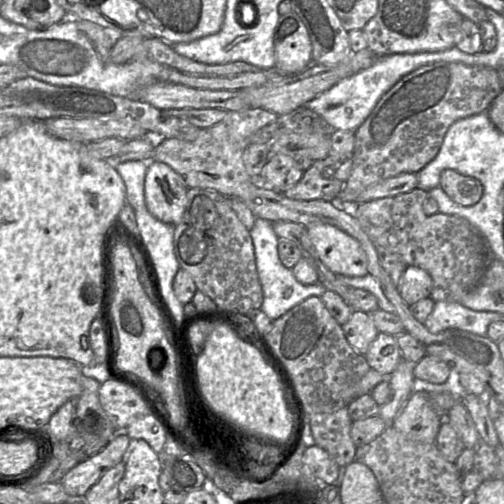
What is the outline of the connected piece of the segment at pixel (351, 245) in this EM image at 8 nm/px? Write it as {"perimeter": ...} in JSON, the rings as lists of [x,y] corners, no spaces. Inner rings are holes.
{"perimeter":[[[329,224],[306,227],[323,264],[334,274],[362,277],[368,274],[368,260],[359,242]]]}

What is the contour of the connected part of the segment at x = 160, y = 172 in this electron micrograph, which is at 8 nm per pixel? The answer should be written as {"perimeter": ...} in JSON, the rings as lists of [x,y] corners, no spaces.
{"perimeter":[[[151,161],[145,176],[145,201],[150,213],[158,220],[178,225],[188,204],[188,187],[183,178],[169,165]]]}

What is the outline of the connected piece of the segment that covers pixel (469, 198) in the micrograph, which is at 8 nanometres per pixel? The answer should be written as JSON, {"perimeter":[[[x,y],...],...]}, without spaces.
{"perimeter":[[[452,169],[441,173],[440,186],[454,202],[462,206],[476,204],[483,194],[483,185],[478,179]]]}

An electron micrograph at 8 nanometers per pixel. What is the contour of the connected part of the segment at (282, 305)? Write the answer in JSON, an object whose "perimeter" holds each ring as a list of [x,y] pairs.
{"perimeter":[[[256,218],[250,235],[254,244],[256,267],[264,295],[260,309],[270,319],[276,320],[305,299],[312,296],[320,297],[325,293],[326,288],[320,282],[312,285],[301,284],[294,277],[292,270],[282,264],[278,255],[280,239],[275,234],[272,223],[262,218]]]}

